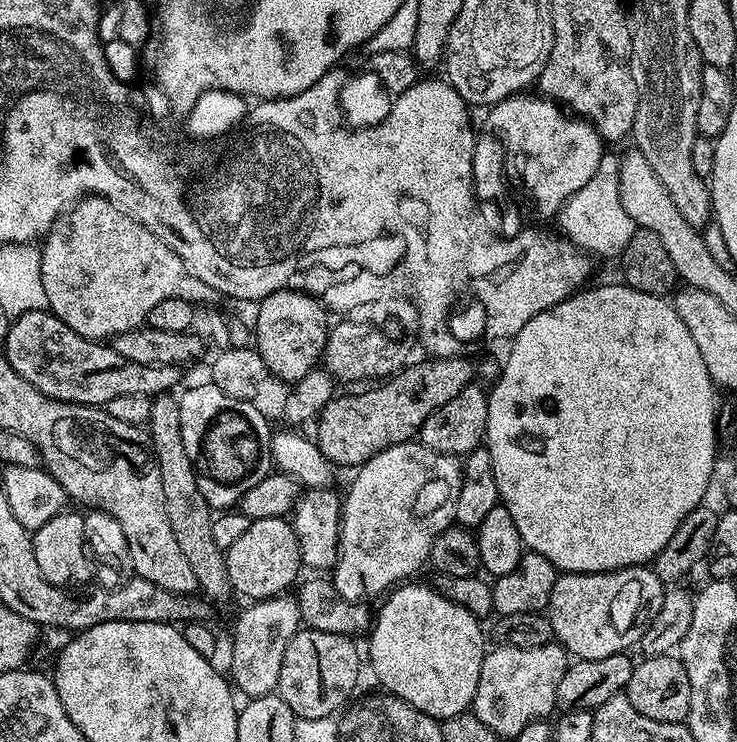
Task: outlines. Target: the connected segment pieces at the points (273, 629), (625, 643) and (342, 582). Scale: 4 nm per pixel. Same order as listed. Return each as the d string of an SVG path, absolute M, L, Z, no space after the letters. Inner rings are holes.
M281 594L249 603L249 608L236 620L236 633L232 636L232 676L230 680L237 689L245 692L245 697L271 696L278 689L278 674L282 674L282 658L286 655L286 646L290 638L300 631L300 607L291 595Z
M651 567L619 568L613 572L565 572L557 575L554 590L550 590L550 602L546 615L552 635L568 651L569 657L577 660L610 658L610 654L627 653L635 649L642 634L654 622L658 610L662 610L662 598L666 585L658 578Z
M409 442L407 444L395 444L389 448L383 448L378 454L371 456L365 464L359 465L355 469L356 477L352 480L352 485L342 496L342 507L340 510L340 554L336 559L336 567L331 569L330 582L336 587L336 593L347 600L357 602L371 601L371 596L383 597L389 590L397 587L401 582L407 581L423 564L429 563L428 555L432 549L434 538L442 534L442 530L453 527L455 521L455 503L458 502L459 488L461 481L461 461L454 456L447 456L441 452L430 450L419 442Z

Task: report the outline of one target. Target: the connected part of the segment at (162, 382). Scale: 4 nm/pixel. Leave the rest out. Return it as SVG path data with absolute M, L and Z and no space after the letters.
M45 310L42 312L23 312L12 320L2 346L2 354L42 394L55 400L71 404L91 404L106 406L110 398L121 394L146 394L157 397L173 391L172 387L180 380L181 369L175 364L165 364L147 368L141 364L121 363L121 368L84 368L84 348L86 342L70 330L70 326L61 324L57 316Z

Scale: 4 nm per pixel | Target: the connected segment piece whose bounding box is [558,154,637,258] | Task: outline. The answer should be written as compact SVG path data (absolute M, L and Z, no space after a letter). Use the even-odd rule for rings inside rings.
M605 154L600 159L594 178L590 178L590 182L582 186L582 190L571 196L558 213L561 228L559 231L563 239L576 245L581 252L589 253L596 258L619 257L620 253L626 250L626 242L630 242L637 229L636 223L626 214L619 194L620 161L619 155Z

